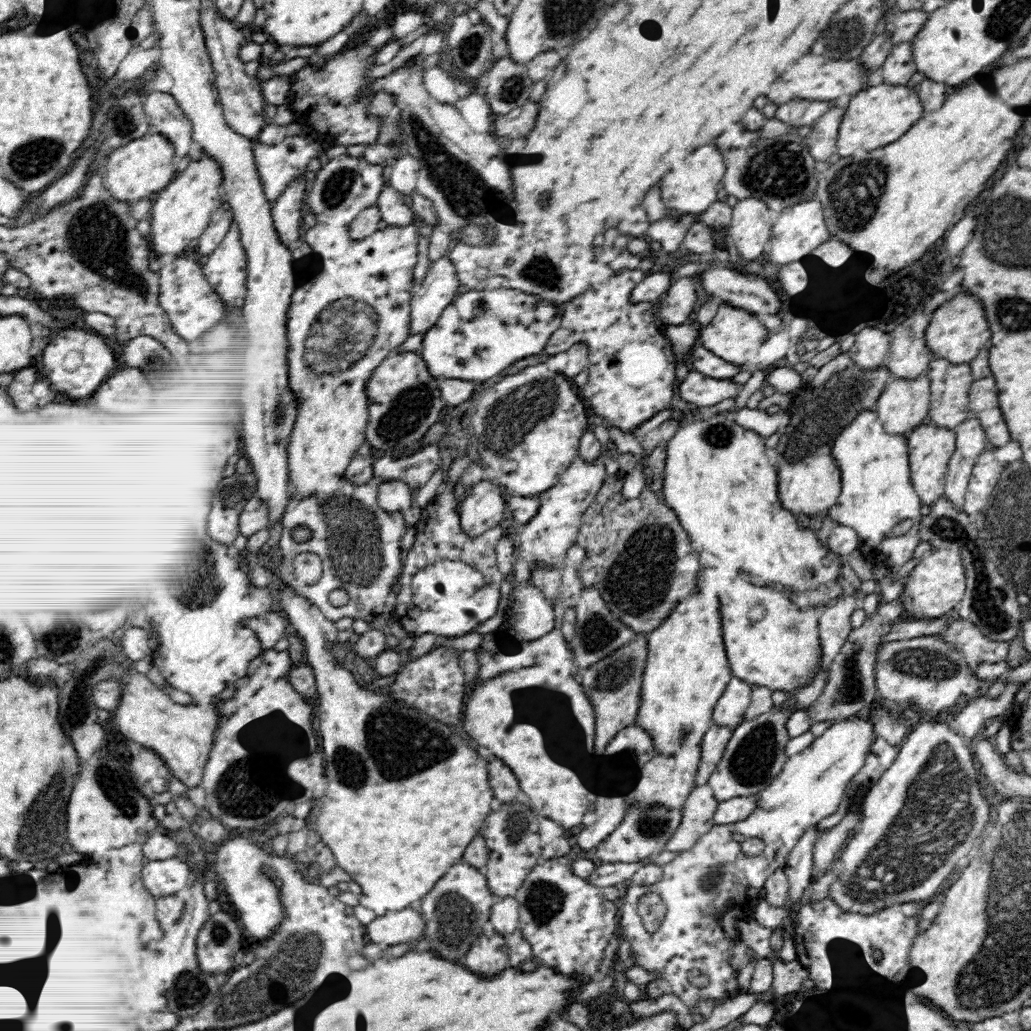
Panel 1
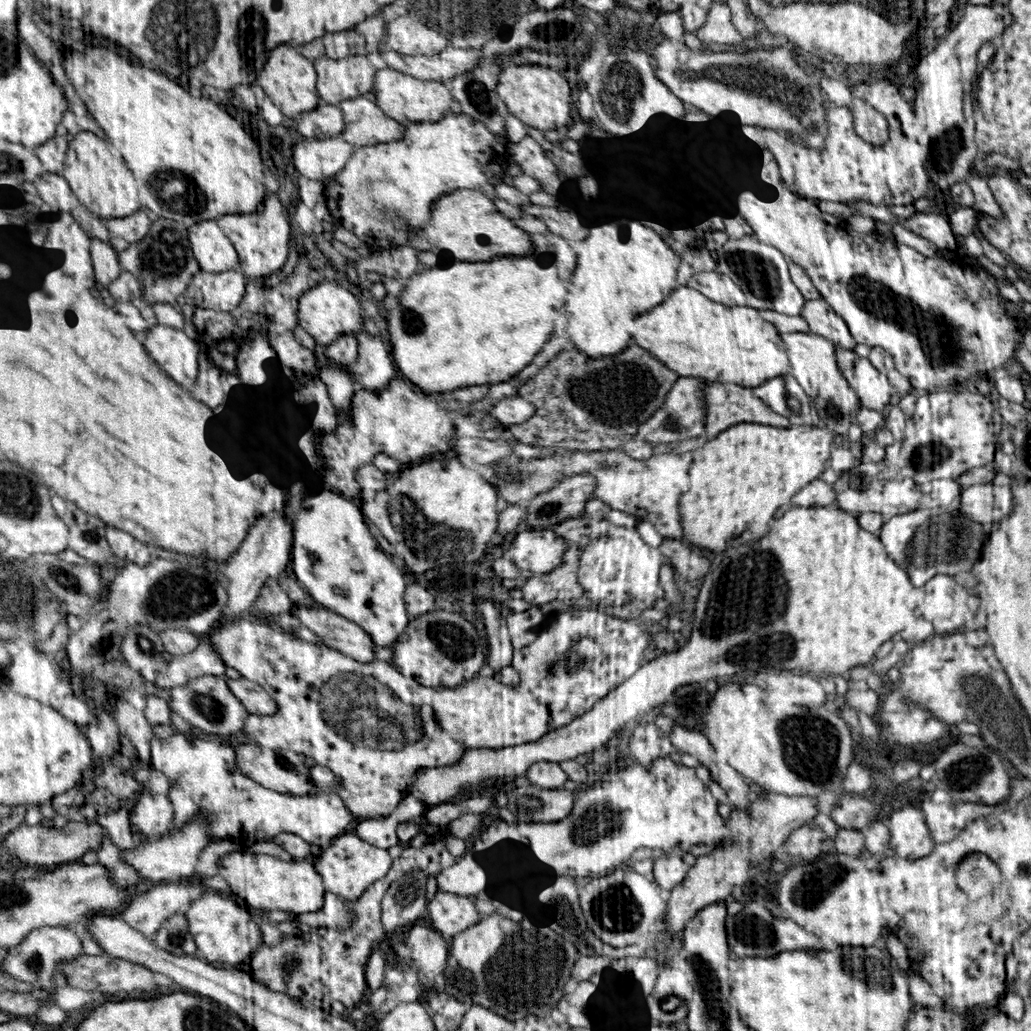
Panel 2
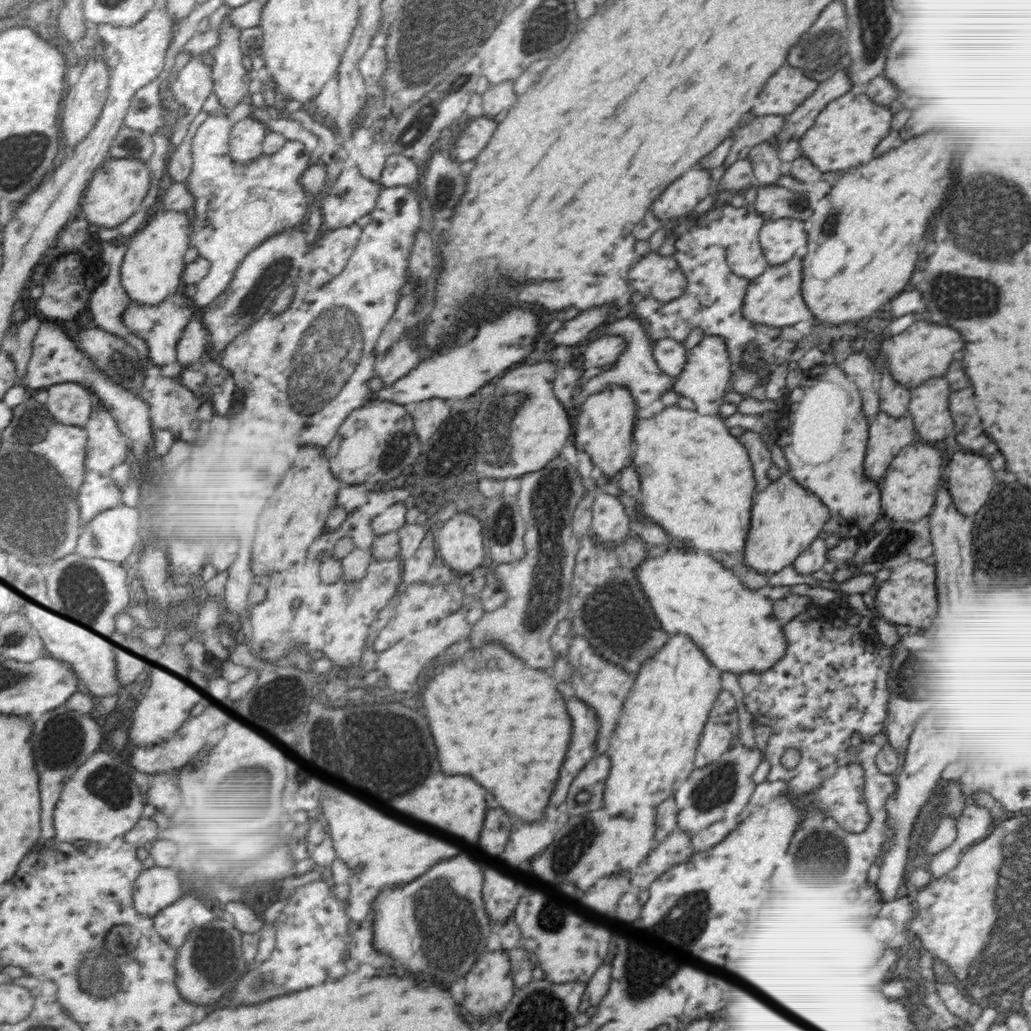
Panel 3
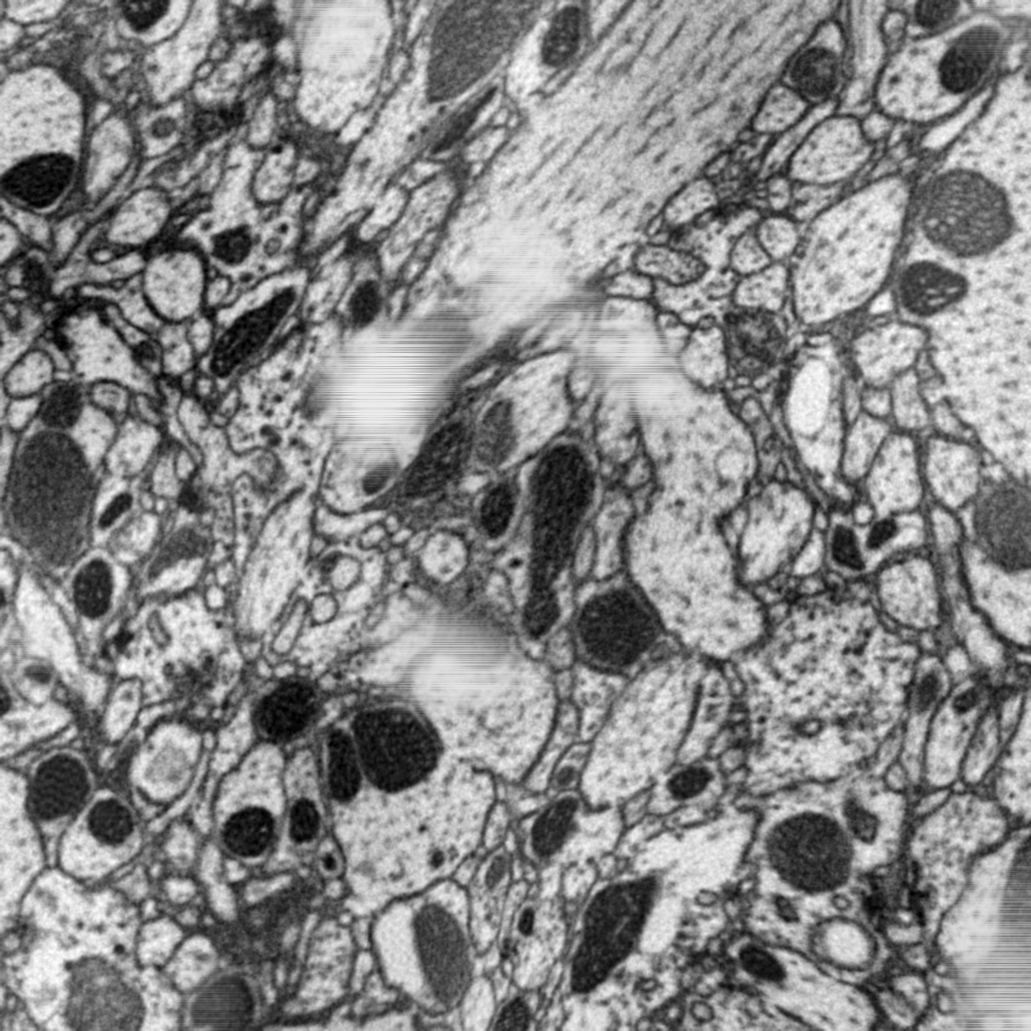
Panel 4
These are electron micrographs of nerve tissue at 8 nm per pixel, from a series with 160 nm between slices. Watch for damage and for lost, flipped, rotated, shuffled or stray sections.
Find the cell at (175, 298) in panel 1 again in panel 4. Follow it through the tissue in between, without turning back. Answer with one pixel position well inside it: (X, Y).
(178, 356)

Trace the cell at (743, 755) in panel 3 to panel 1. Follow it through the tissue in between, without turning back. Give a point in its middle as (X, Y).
(756, 754)

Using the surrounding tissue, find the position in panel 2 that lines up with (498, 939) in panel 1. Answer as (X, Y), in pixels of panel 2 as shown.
(949, 493)

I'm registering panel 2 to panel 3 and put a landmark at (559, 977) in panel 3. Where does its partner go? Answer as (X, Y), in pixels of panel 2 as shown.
(1003, 442)

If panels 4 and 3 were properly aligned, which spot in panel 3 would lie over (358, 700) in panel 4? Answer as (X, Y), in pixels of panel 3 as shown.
(351, 704)

